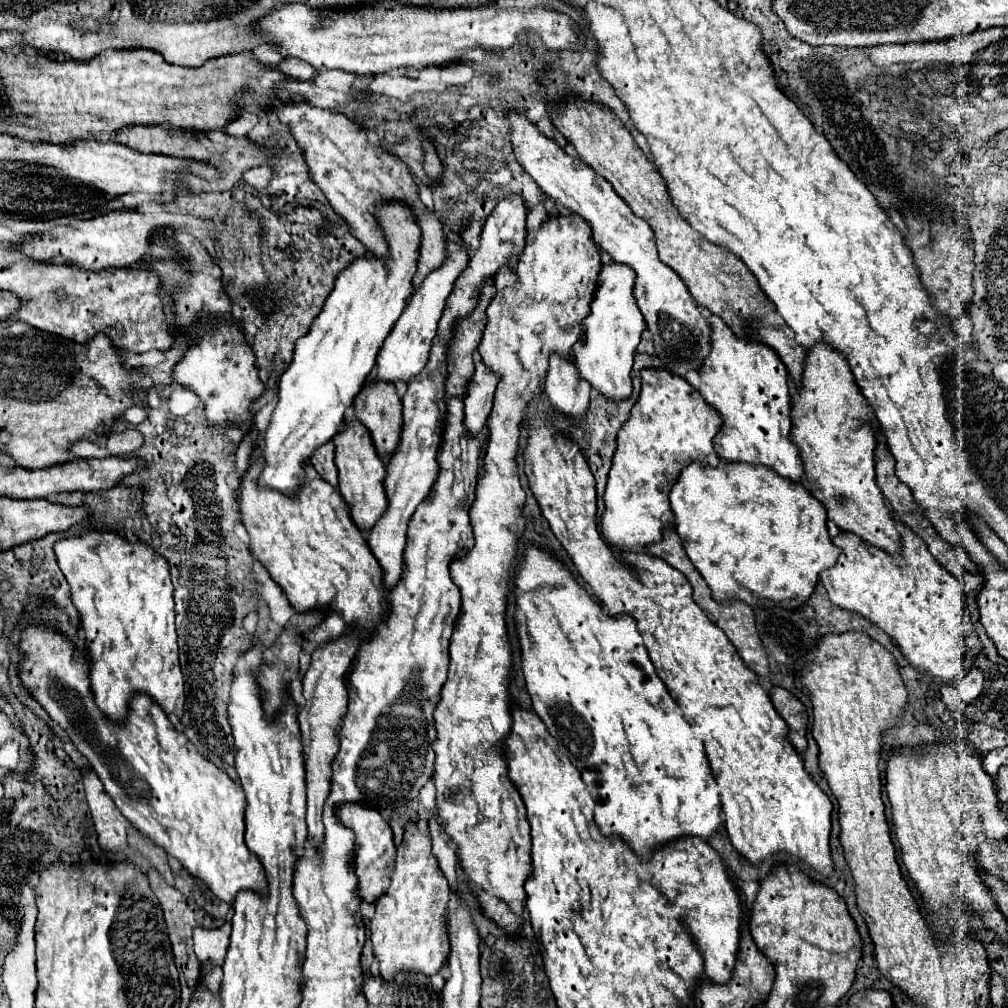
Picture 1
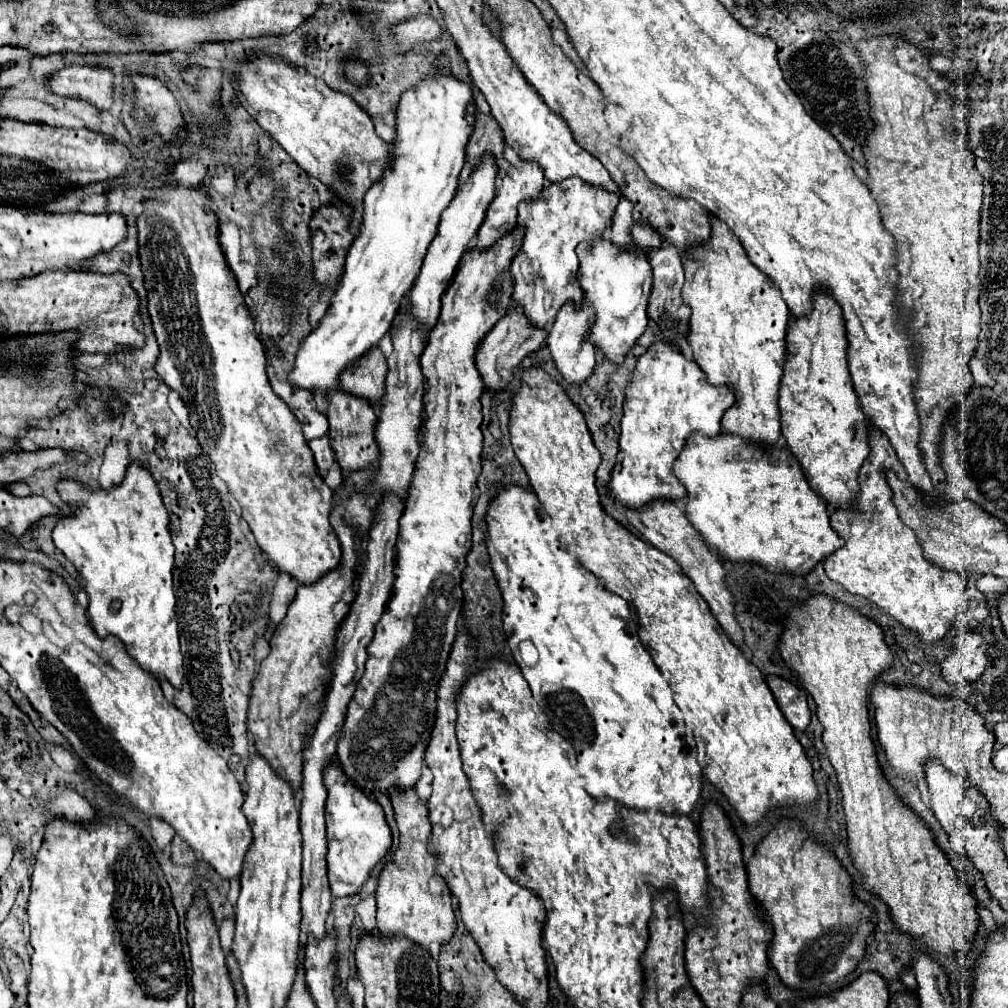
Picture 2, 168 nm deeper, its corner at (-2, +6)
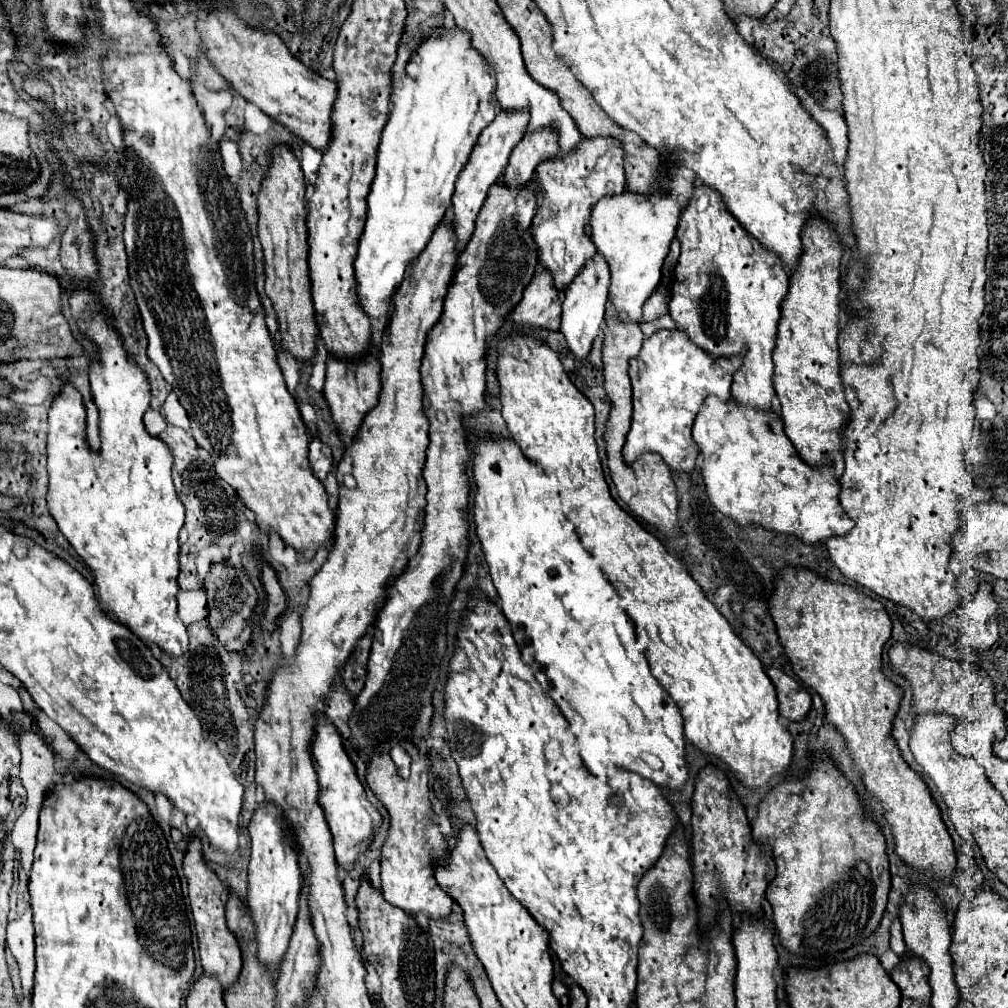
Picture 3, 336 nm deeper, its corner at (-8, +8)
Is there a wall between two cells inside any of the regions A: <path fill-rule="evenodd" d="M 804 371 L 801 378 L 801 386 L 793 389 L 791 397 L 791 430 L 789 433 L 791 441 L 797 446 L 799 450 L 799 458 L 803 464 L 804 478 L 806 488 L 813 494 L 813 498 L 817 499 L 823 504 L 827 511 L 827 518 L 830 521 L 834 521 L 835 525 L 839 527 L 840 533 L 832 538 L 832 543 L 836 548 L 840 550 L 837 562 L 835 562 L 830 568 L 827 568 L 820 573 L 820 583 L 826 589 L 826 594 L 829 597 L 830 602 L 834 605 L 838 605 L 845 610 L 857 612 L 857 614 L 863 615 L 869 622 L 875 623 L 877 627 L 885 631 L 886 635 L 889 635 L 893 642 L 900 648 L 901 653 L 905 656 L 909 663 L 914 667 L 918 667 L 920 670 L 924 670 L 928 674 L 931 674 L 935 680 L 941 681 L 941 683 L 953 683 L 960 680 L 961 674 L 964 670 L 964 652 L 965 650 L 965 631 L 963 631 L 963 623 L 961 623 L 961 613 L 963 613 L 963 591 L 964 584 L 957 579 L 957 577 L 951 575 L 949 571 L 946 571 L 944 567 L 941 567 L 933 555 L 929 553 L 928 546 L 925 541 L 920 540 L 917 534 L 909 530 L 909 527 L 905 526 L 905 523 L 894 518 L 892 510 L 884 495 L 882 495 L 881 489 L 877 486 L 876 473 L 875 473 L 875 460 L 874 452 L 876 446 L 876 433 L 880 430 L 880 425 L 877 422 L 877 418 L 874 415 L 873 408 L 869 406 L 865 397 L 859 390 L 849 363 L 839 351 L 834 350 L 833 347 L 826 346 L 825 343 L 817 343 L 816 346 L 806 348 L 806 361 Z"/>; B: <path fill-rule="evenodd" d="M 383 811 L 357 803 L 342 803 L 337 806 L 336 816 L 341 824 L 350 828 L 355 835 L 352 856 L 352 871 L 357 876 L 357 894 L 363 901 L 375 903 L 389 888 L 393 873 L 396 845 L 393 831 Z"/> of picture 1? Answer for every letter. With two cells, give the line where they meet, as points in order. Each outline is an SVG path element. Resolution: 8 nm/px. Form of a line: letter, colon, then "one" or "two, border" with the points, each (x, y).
A: two, border (894, 518), (900, 546), (893, 553), (874, 546), (853, 532), (840, 530)
B: one

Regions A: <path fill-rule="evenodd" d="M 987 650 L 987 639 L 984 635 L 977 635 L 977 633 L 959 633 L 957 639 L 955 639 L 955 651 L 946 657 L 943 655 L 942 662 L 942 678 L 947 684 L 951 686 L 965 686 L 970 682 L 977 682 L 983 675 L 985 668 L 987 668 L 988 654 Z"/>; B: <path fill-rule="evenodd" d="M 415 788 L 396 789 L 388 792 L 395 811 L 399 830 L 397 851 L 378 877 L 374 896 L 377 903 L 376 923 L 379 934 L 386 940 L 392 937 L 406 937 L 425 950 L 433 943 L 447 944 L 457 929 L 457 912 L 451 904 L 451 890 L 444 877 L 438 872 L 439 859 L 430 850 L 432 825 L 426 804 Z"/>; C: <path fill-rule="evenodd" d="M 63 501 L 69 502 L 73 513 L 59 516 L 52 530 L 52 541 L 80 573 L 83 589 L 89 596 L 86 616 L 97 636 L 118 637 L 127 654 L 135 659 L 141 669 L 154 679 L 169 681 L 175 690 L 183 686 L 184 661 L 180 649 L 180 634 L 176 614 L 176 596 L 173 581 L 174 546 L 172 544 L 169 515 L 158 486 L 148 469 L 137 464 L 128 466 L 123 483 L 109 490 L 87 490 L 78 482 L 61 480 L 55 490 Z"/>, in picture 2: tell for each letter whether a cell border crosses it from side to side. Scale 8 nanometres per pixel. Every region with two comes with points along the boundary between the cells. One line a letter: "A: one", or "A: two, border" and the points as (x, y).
A: one
B: one
C: one

